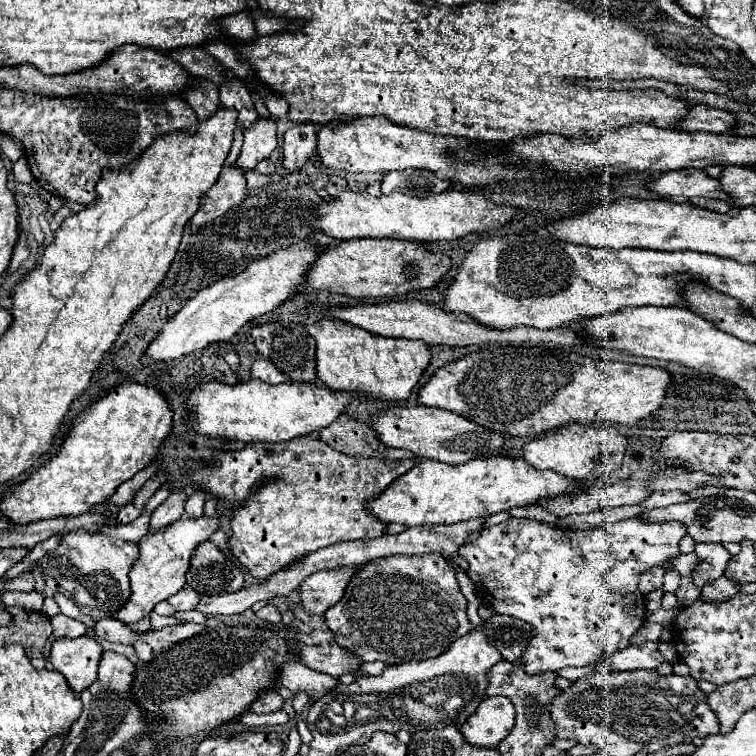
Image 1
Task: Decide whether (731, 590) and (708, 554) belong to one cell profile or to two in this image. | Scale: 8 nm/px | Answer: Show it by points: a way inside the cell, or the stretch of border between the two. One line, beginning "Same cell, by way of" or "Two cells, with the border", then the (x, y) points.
Two cells, with the border (701, 588), (704, 587), (704, 585), (710, 583), (710, 581), (715, 581), (716, 579), (719, 579), (723, 574)

